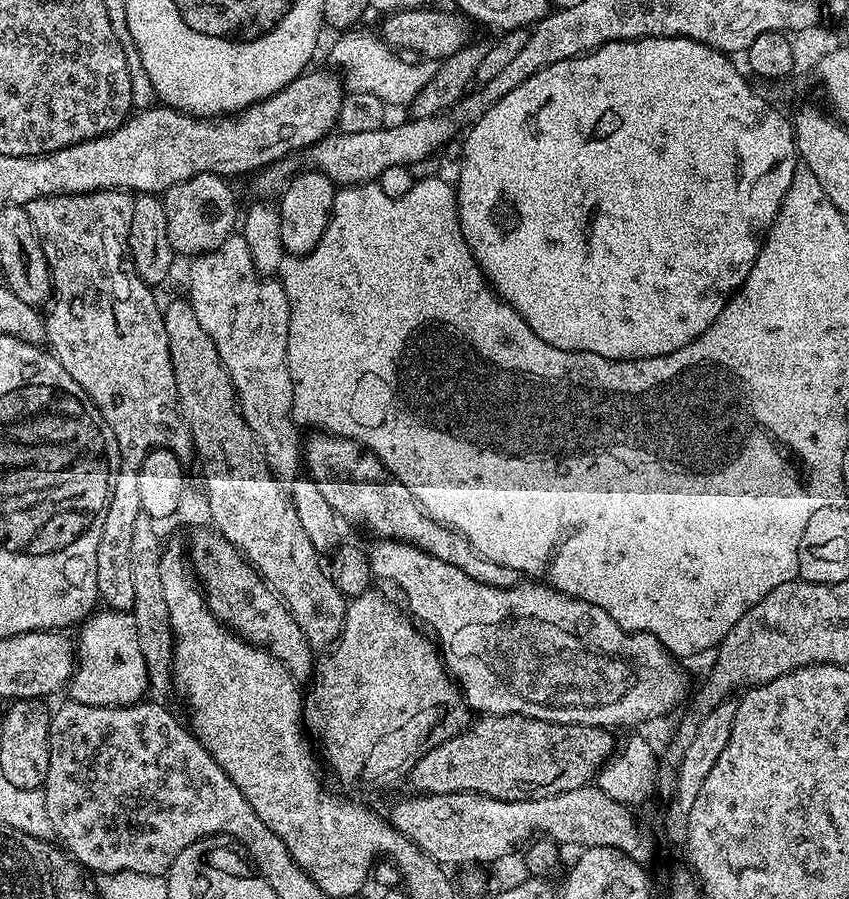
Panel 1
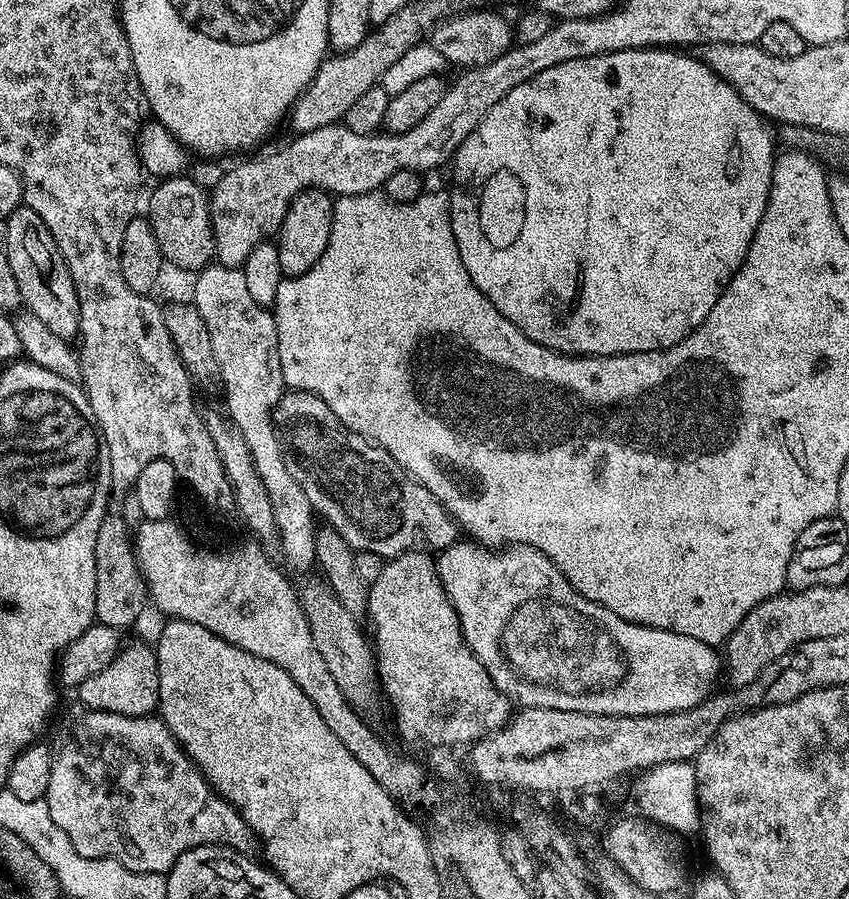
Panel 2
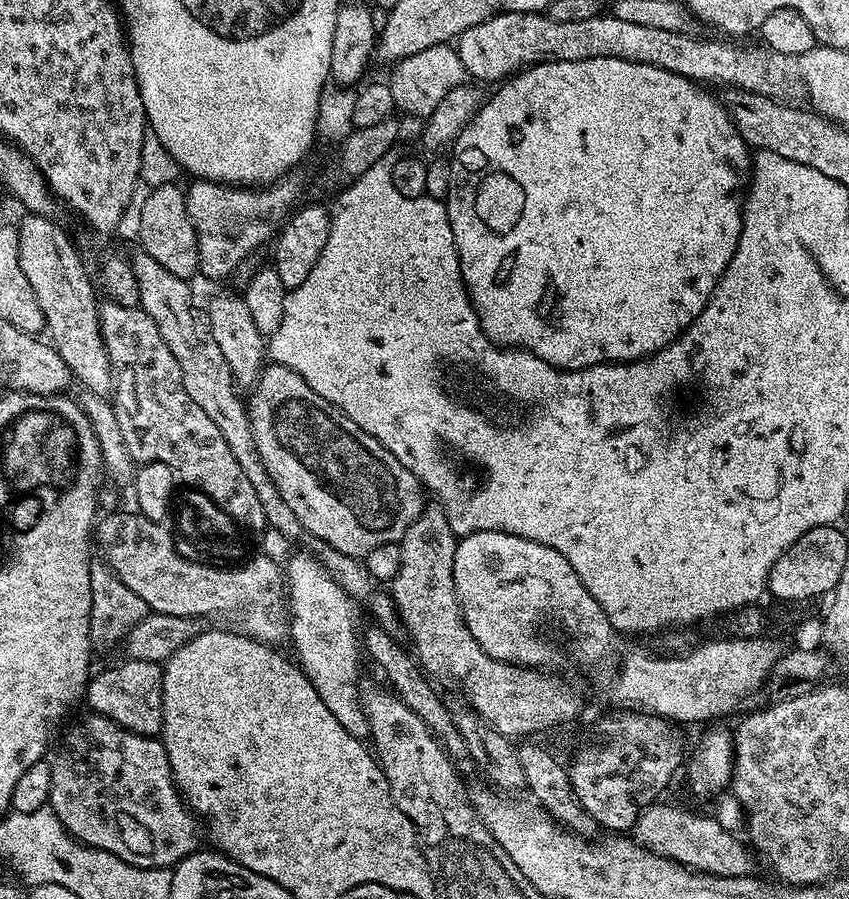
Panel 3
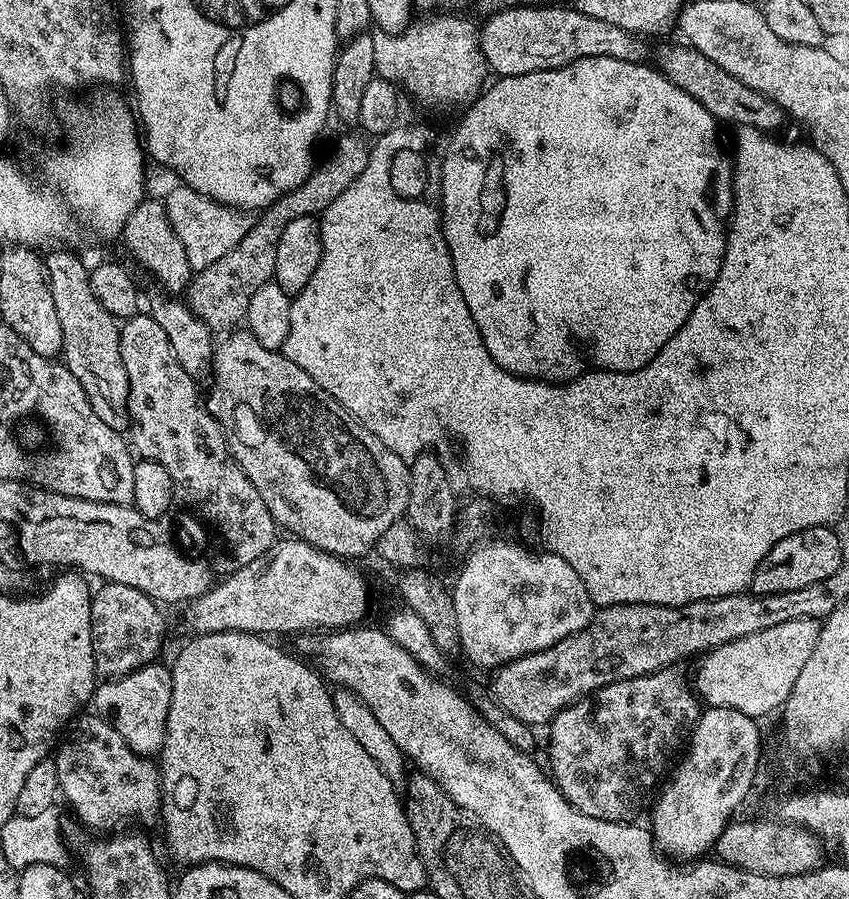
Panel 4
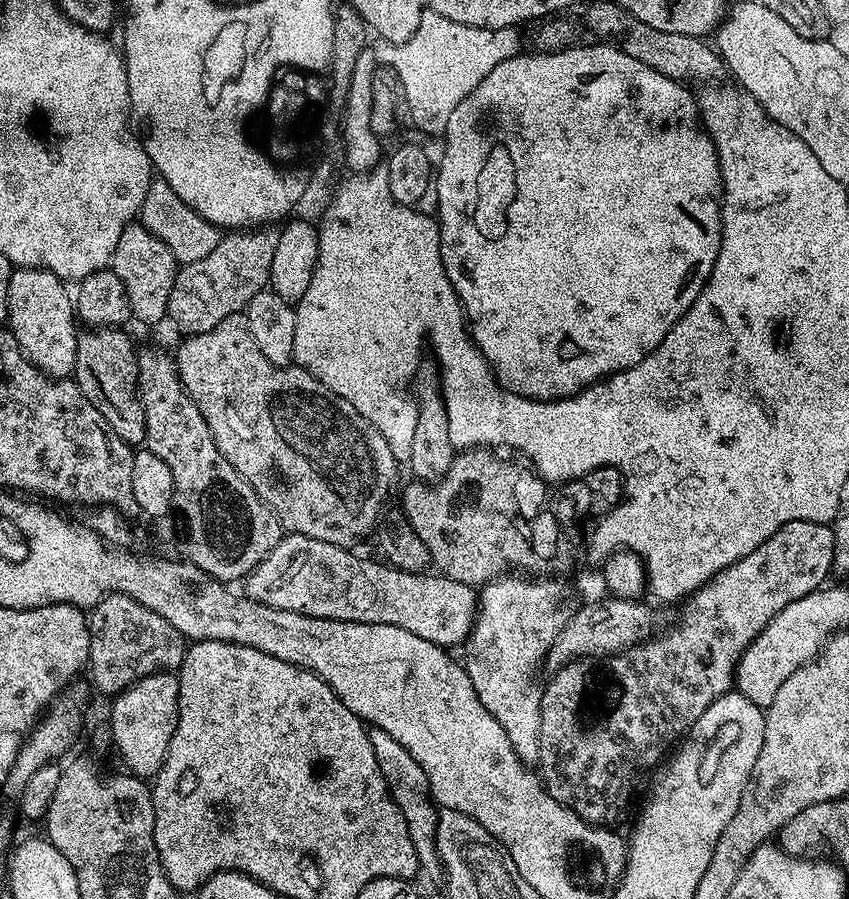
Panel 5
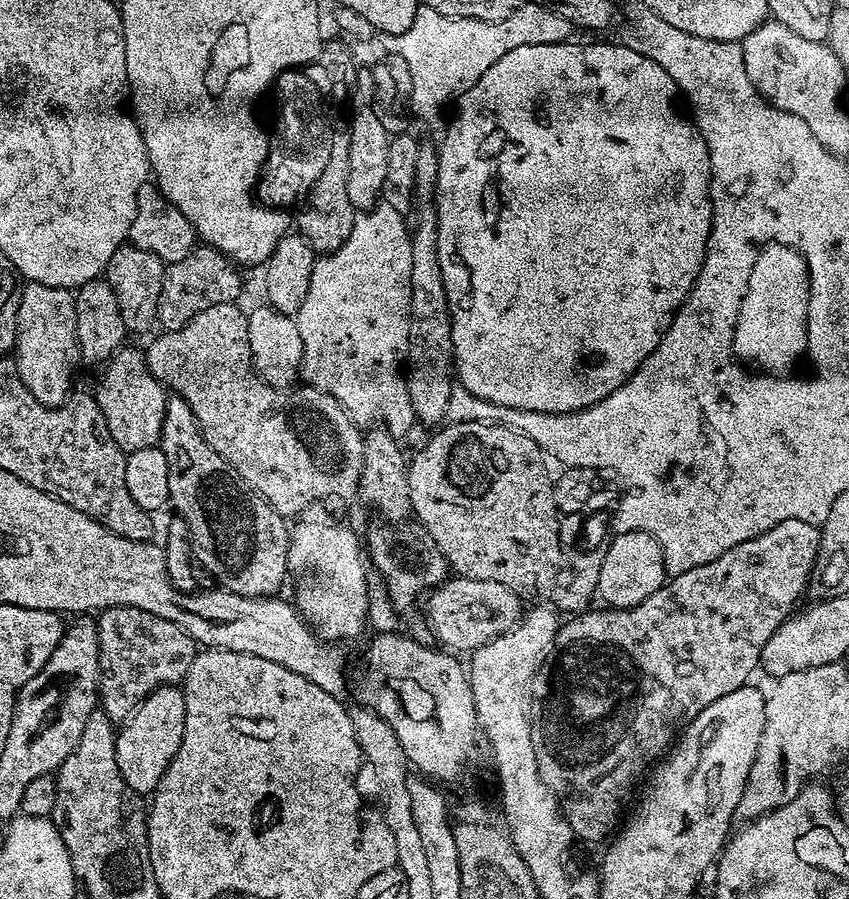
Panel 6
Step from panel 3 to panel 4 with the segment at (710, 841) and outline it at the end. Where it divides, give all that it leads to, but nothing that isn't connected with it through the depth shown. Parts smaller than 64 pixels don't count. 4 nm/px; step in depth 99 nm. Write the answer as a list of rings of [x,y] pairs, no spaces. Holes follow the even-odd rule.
[[[734,820],[724,828],[714,845],[714,852],[717,852],[715,855],[719,861],[747,872],[778,877],[801,876],[823,865],[824,846],[813,832],[795,824],[756,821],[758,822]]]

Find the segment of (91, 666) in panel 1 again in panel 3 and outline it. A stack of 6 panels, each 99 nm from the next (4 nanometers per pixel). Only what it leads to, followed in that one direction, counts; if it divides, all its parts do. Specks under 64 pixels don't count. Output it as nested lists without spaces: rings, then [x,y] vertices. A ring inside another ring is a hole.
[[[125,659],[113,672],[100,672],[88,682],[86,704],[97,716],[110,718],[126,730],[136,732],[139,736],[161,735],[164,727],[162,718],[162,682],[164,669],[154,662]]]

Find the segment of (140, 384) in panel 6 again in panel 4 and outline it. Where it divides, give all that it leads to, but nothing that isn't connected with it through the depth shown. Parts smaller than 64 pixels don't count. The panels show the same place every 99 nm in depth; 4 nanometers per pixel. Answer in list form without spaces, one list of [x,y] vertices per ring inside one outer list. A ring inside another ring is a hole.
[[[60,246],[57,252],[43,257],[44,270],[48,273],[48,289],[50,298],[54,298],[54,310],[58,313],[58,323],[62,326],[62,362],[78,378],[82,390],[86,390],[86,398],[90,398],[90,406],[94,406],[94,414],[106,422],[106,426],[113,428],[115,432],[123,433],[129,427],[128,395],[130,394],[130,382],[126,378],[126,366],[122,362],[122,350],[120,349],[120,324],[117,317],[111,316],[94,298],[94,290],[90,290],[88,274],[89,265],[84,265],[72,252],[67,252],[67,247]]]

